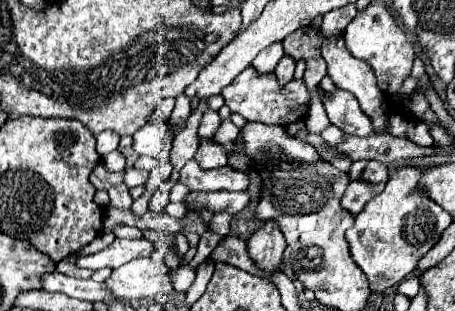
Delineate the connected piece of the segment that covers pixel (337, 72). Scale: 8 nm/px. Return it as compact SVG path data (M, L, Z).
M330 36L330 38L324 38L324 44L322 44L322 58L328 62L328 76L334 80L334 84L342 90L350 90L358 102L360 102L360 108L374 120L374 126L378 130L386 128L388 124L388 114L386 110L382 110L384 106L384 94L382 90L378 88L376 84L376 74L374 70L370 68L370 64L366 60L360 60L360 58L354 58L346 44L344 44L344 38L342 36Z

